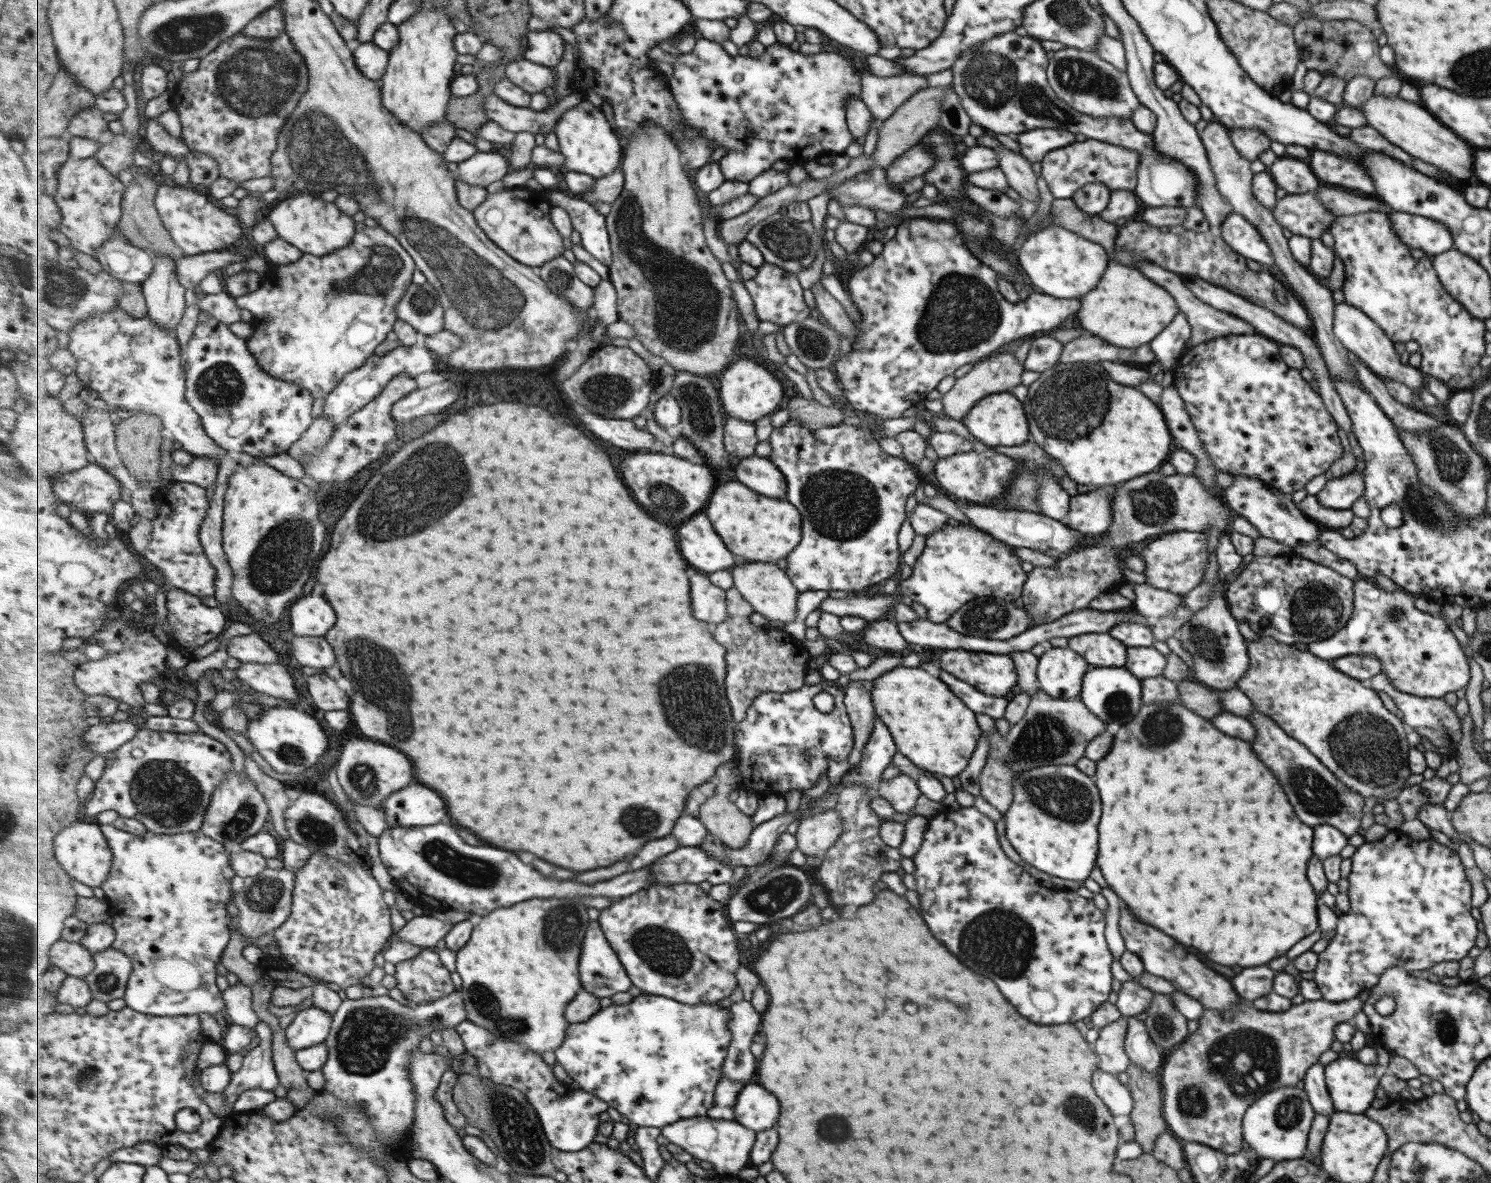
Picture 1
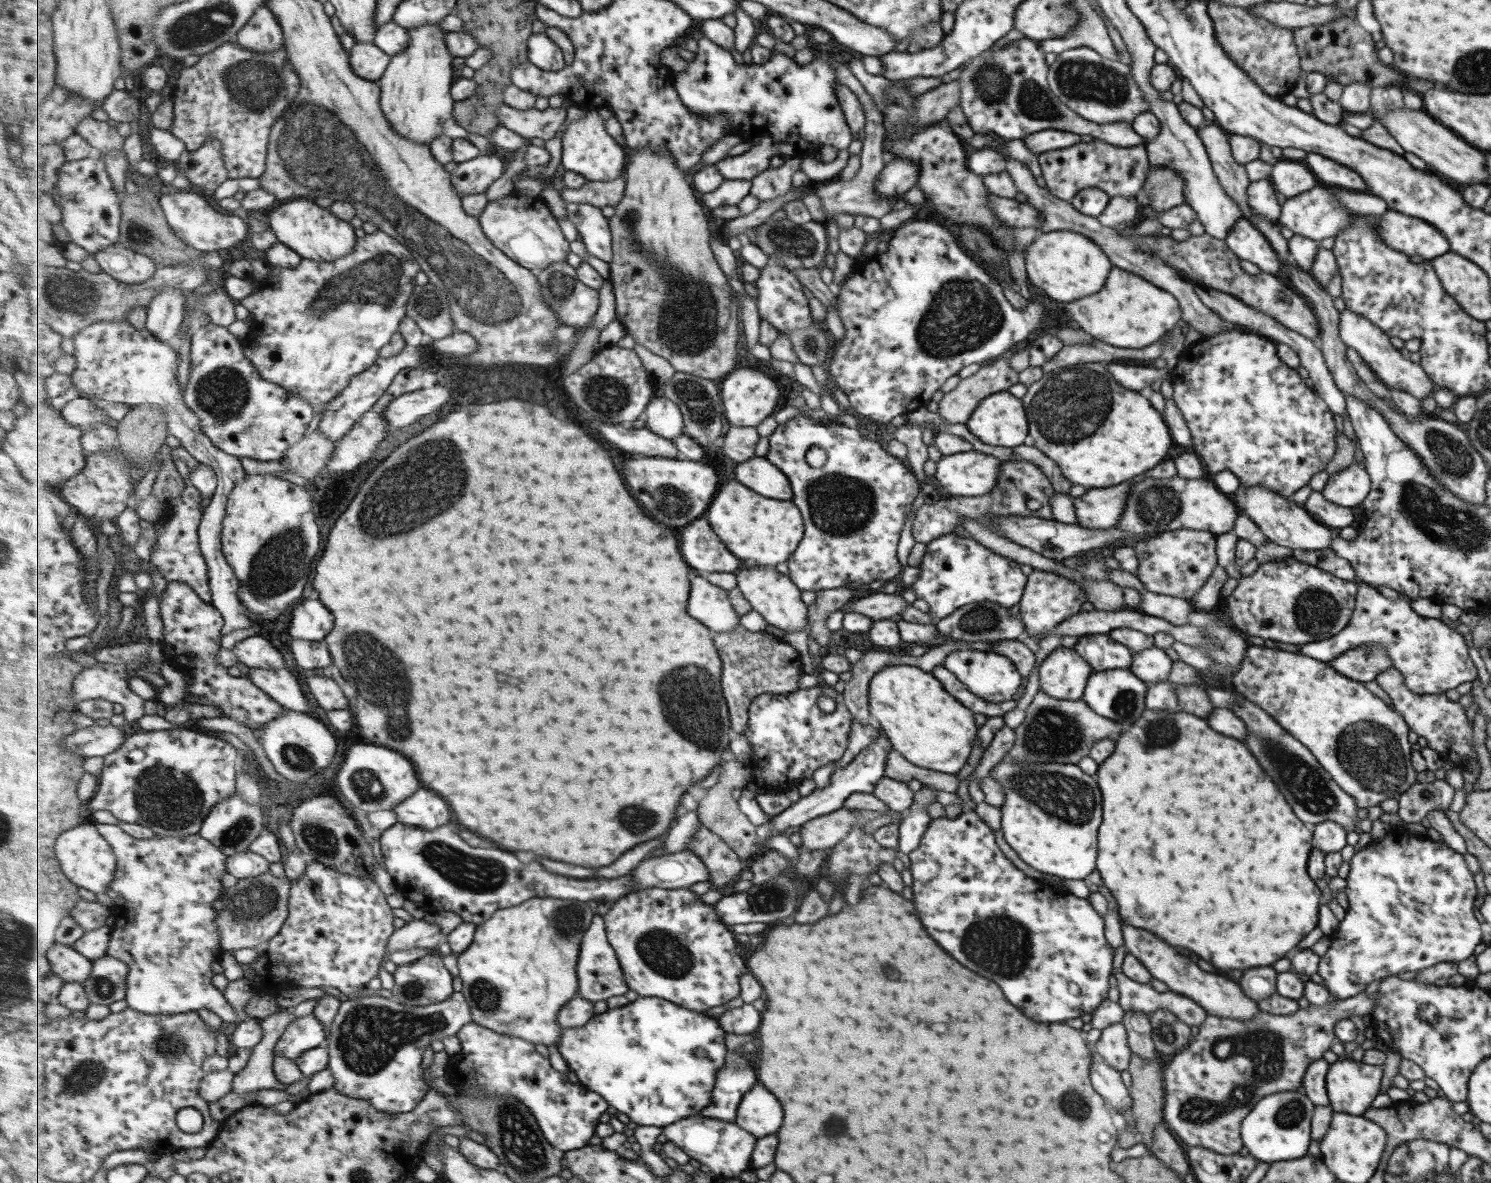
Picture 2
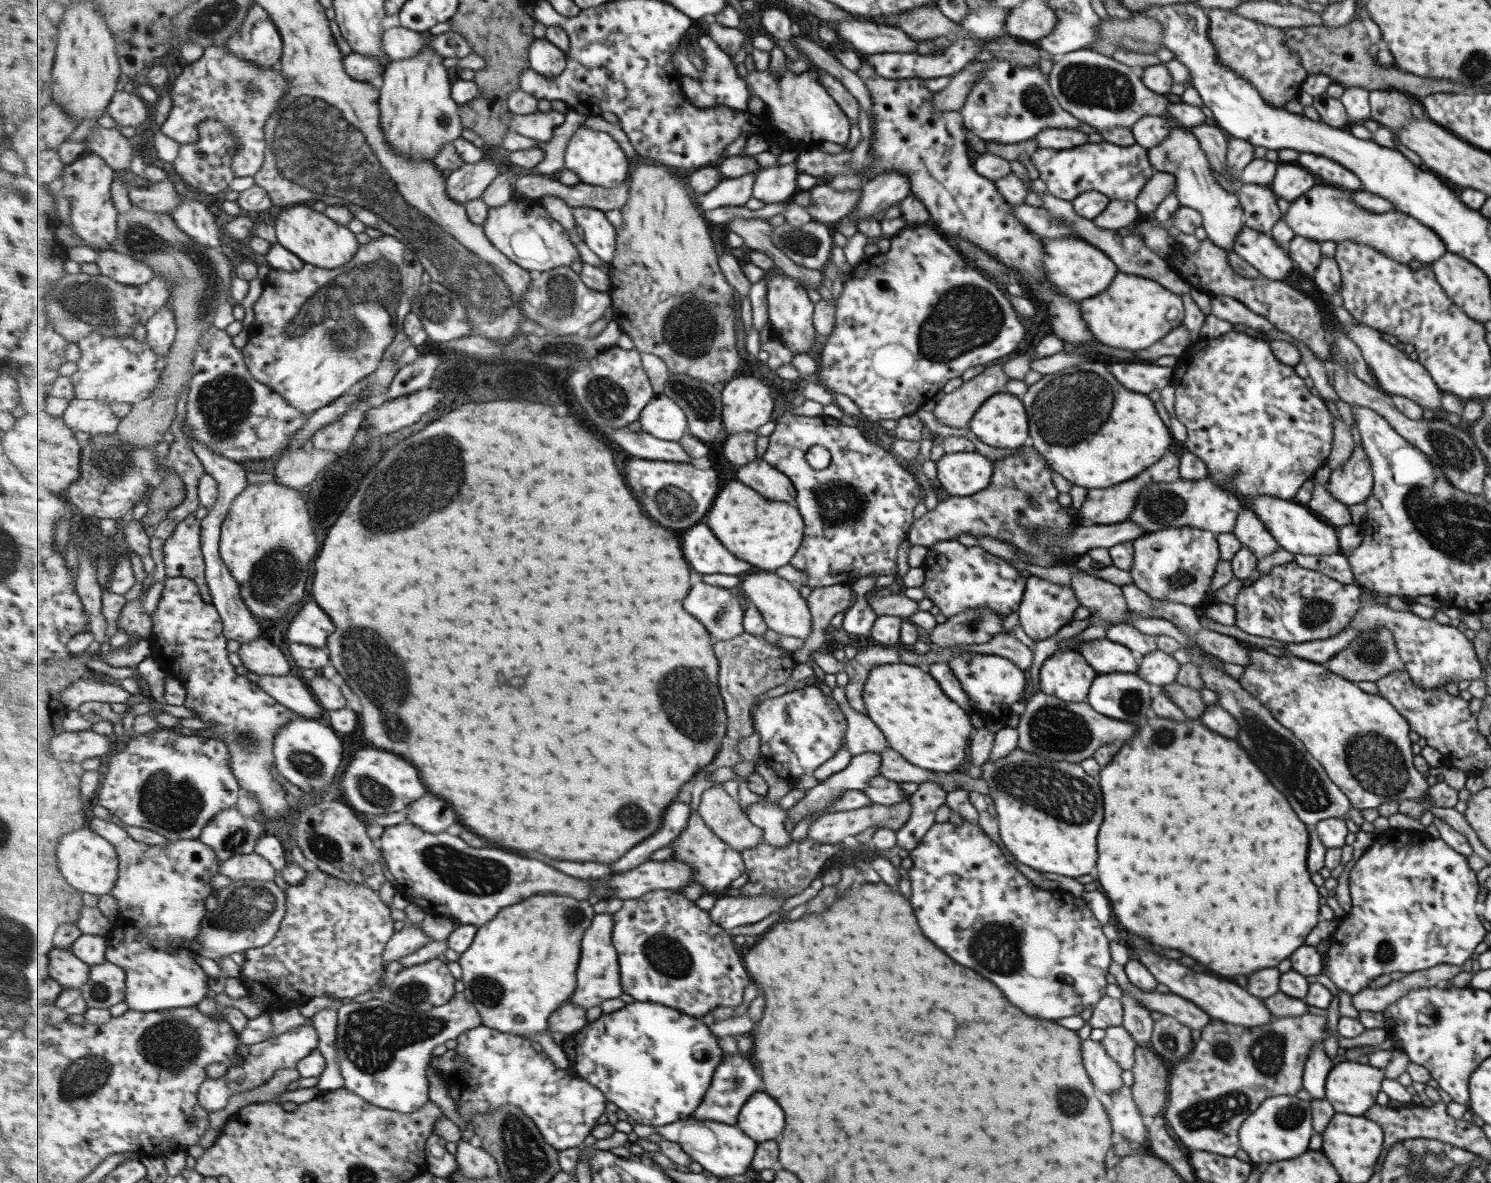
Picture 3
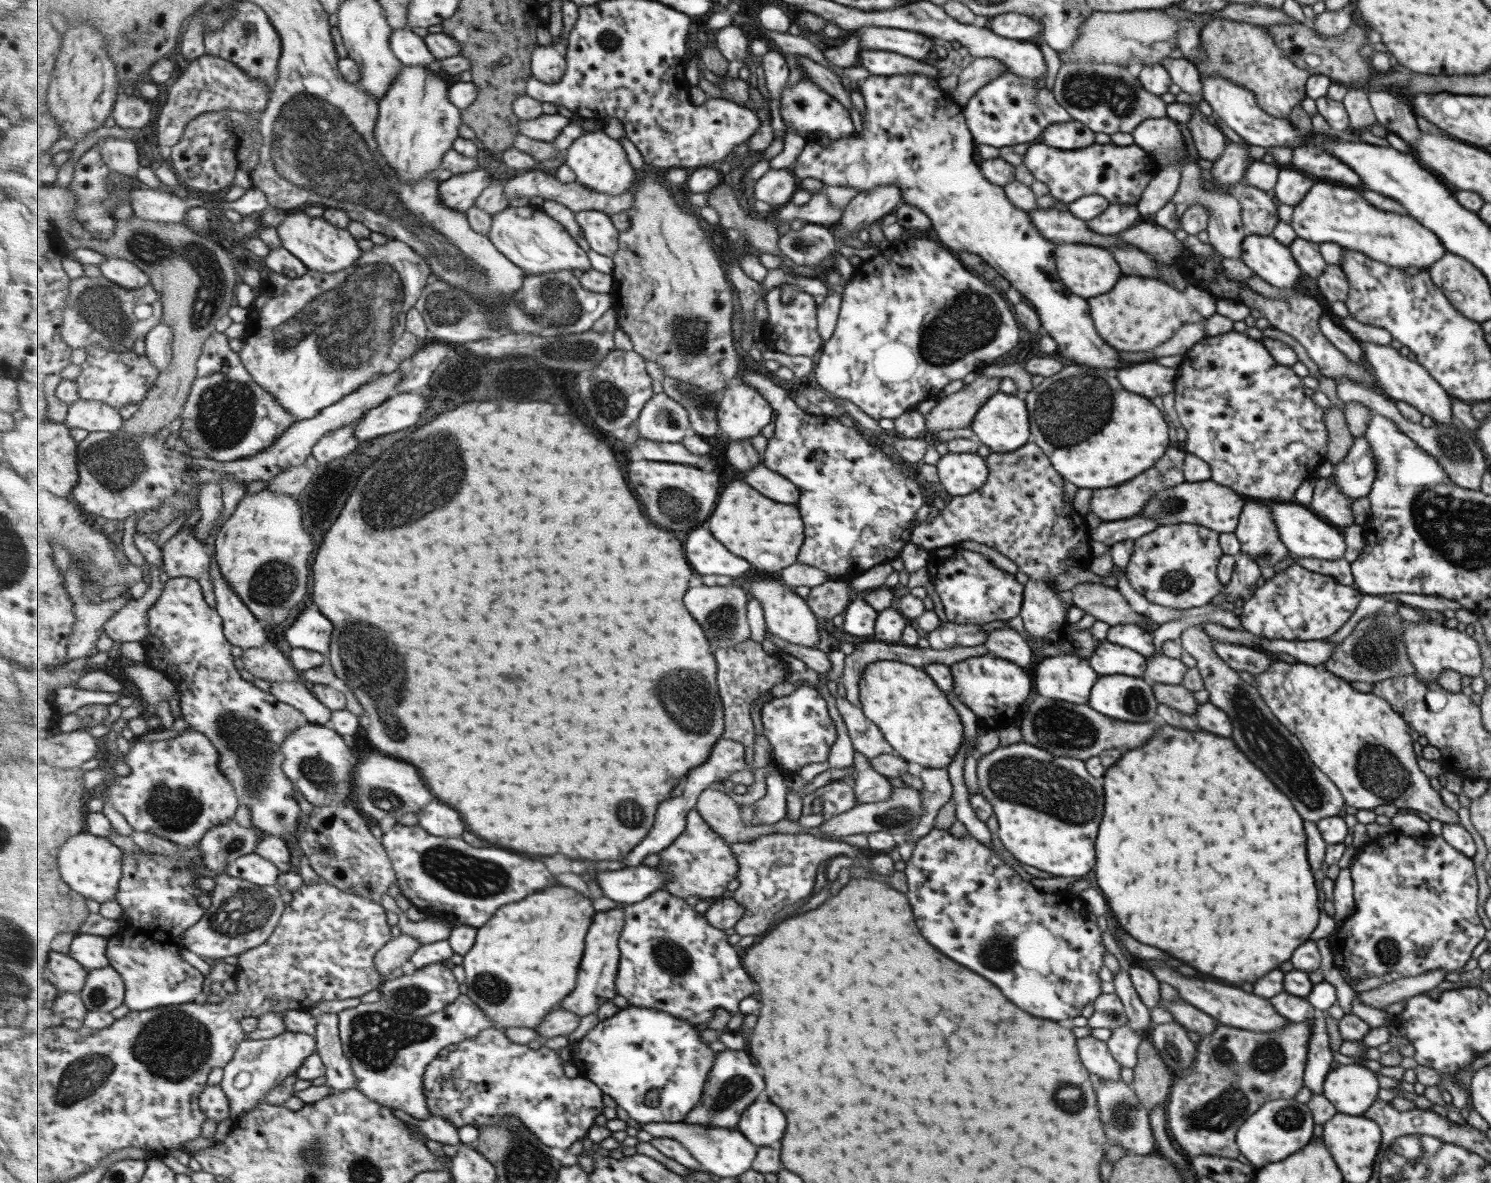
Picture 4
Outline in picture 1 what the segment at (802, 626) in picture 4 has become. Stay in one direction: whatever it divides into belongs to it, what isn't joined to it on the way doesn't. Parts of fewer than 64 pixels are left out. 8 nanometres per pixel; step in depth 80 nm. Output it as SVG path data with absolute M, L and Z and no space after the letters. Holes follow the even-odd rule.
M740 561L731 569L734 576L735 588L751 603L754 612L763 614L769 620L781 622L783 625L795 620L795 604L797 604L797 590L795 583L776 563Z

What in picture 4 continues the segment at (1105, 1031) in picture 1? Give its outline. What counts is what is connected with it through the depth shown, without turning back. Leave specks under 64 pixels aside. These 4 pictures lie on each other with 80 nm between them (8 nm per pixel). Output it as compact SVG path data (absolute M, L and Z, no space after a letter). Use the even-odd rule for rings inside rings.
M1125 1025L1111 1031L1105 1042L1113 1060L1120 1066L1133 1068L1136 1063L1136 1050L1143 1036L1139 1036Z

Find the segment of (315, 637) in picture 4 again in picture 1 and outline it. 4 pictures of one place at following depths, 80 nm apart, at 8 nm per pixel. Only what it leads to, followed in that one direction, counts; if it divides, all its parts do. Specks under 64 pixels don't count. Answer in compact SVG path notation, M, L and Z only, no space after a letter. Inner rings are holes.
M307 595L291 607L290 626L297 636L325 636L337 622L335 610L321 595Z

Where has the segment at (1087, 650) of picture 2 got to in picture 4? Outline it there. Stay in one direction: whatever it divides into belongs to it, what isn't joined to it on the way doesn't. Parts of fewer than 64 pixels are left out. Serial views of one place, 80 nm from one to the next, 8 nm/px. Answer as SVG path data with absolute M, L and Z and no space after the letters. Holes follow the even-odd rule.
M1102 640L1087 658L1089 666L1098 675L1123 674L1143 677L1147 658L1138 652Z

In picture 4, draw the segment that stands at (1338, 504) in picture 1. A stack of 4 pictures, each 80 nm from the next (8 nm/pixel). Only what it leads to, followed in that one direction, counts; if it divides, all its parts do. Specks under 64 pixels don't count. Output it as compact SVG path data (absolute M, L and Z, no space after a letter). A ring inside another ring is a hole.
M1352 437L1352 445L1339 463L1333 466L1335 486L1352 502L1367 497L1375 476L1375 465L1367 439Z

